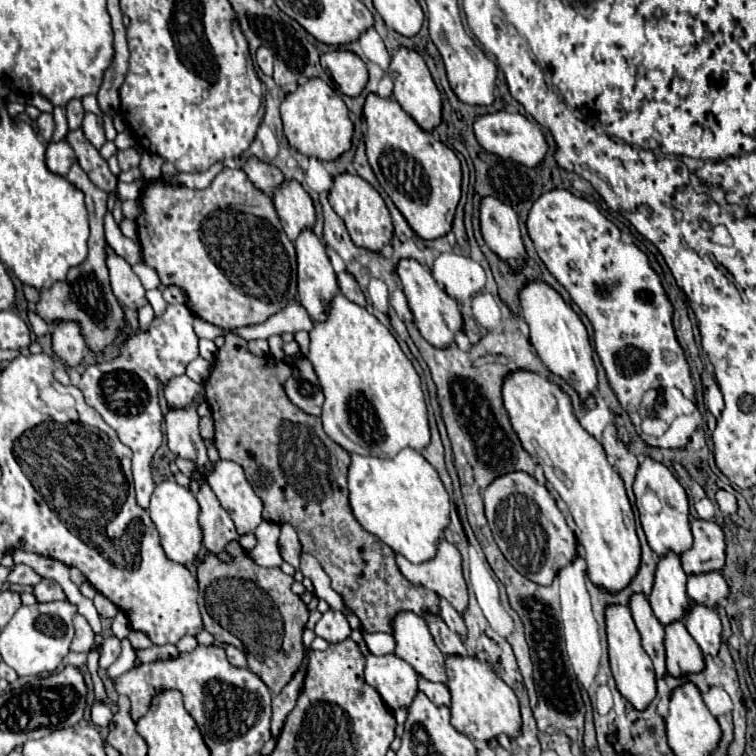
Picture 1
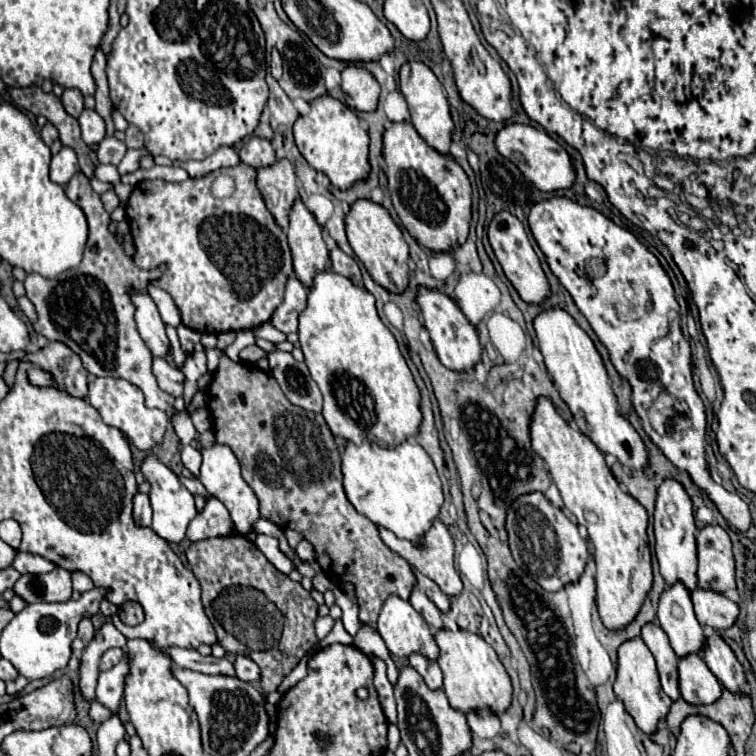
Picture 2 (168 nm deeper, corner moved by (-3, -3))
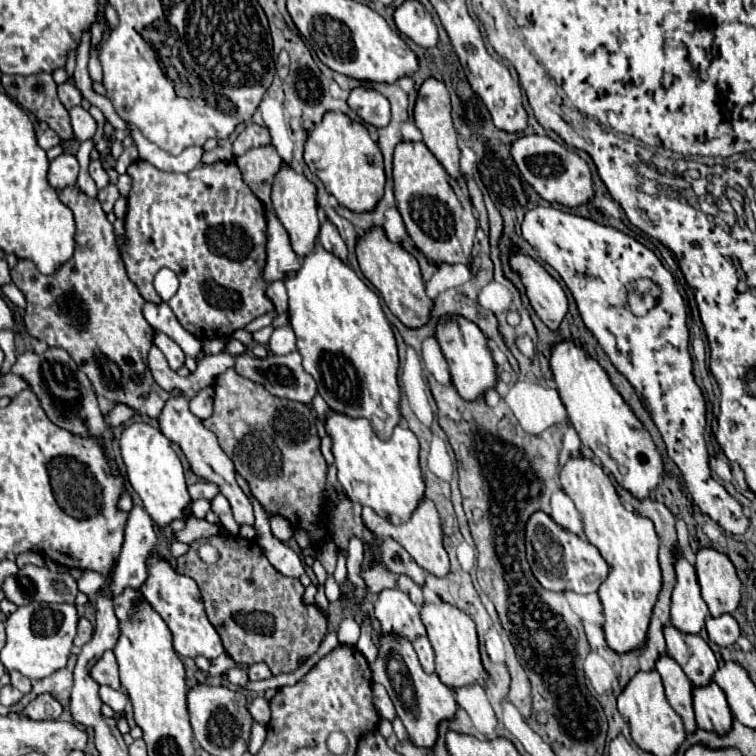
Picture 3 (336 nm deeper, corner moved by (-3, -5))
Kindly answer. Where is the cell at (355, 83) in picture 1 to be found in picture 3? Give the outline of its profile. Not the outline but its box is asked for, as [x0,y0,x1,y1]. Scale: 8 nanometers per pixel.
[348,87,390,127]

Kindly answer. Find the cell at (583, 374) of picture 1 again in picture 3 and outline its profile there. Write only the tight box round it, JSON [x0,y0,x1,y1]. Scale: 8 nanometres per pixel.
[550,341,664,501]

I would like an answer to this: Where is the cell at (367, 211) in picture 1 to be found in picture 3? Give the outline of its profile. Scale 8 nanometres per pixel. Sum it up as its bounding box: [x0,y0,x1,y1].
[356,227,434,329]

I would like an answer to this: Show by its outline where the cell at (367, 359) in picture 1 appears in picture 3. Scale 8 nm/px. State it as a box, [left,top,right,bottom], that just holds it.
[284,241,402,439]

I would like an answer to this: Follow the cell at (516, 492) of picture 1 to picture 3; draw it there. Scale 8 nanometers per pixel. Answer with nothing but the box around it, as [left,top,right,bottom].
[526,511,610,595]

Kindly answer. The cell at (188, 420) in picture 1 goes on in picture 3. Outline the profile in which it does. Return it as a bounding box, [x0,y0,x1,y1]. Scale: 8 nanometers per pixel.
[10,187,170,417]

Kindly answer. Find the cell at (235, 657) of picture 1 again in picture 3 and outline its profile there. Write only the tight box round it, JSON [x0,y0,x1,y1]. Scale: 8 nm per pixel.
[248,663,272,681]

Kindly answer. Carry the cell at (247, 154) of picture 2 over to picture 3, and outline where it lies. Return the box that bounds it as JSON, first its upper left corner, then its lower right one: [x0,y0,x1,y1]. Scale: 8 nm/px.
[232,123,270,157]

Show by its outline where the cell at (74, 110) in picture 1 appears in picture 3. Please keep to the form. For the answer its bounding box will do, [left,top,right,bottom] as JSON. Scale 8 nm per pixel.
[58,83,82,109]

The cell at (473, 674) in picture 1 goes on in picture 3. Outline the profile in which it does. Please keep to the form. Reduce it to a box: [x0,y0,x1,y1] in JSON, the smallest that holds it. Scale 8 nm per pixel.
[420,601,486,689]

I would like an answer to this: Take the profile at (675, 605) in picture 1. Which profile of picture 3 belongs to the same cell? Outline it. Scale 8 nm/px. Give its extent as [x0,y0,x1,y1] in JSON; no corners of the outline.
[664,625,718,687]

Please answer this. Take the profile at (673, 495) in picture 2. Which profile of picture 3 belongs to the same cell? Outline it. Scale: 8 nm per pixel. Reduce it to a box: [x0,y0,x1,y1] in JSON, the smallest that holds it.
[672,553,708,635]

